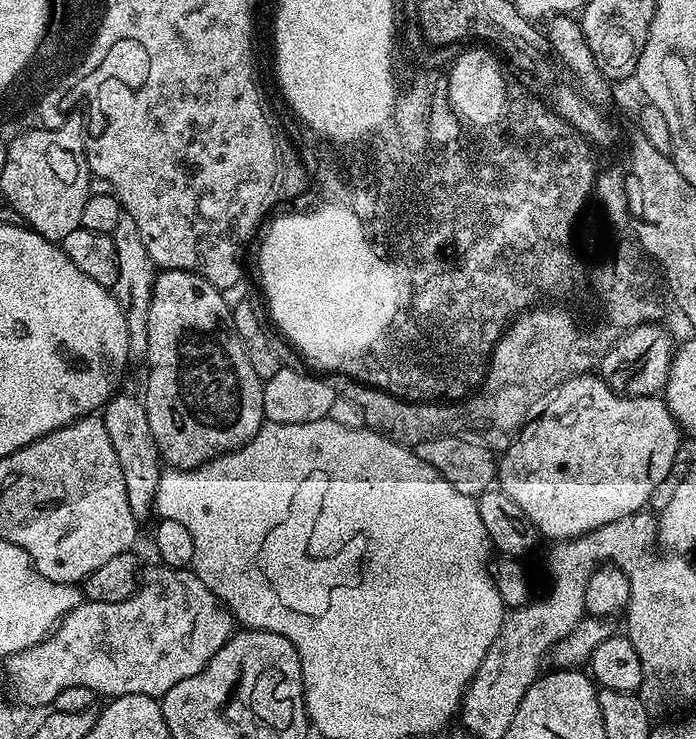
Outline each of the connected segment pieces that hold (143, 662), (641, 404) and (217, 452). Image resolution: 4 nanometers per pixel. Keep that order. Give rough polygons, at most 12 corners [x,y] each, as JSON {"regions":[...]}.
{"regions":[[[143,569],[3,661],[24,704],[164,698],[234,636],[195,571]],[[575,376],[499,457],[541,537],[647,509],[678,459],[659,395]],[[165,268],[148,319],[150,434],[187,470],[241,448],[264,385],[225,293]]]}

